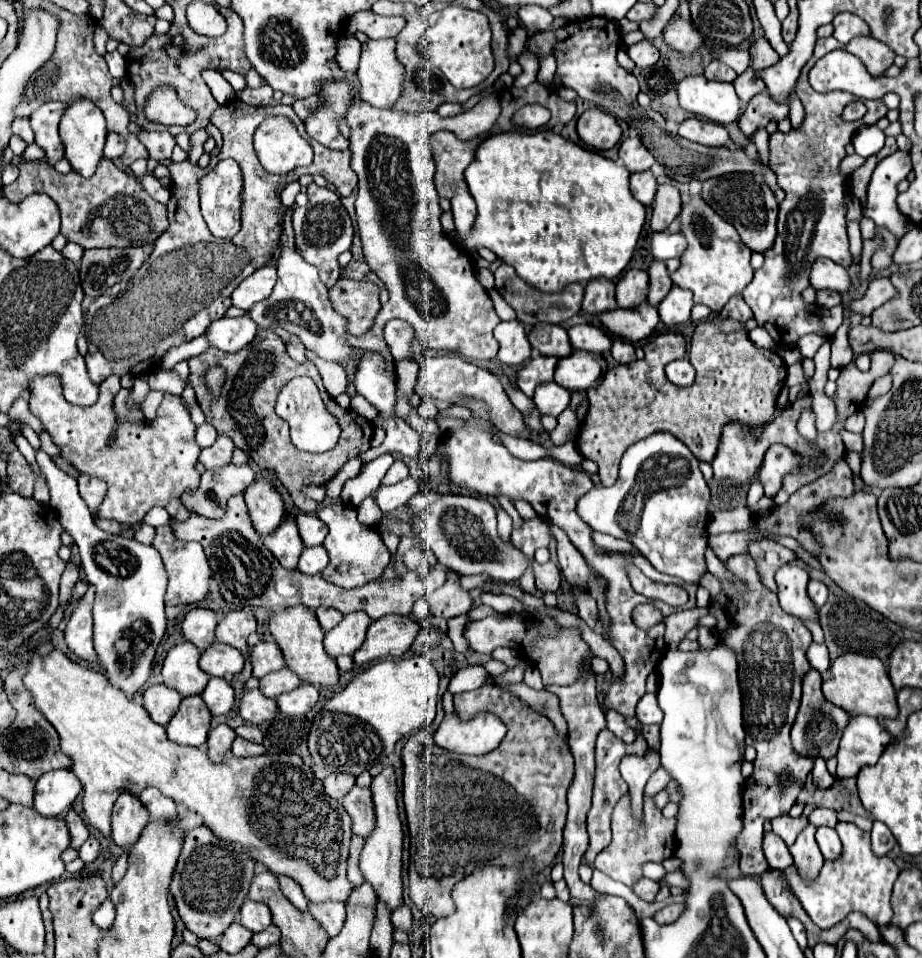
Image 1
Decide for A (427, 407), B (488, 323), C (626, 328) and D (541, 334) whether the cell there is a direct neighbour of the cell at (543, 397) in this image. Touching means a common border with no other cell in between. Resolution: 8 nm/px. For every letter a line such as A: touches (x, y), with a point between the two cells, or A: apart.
A: apart
B: apart
C: apart
D: apart

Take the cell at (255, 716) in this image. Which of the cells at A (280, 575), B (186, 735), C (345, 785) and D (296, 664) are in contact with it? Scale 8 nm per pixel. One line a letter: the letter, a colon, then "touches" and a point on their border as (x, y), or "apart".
A: apart
B: apart
C: apart
D: apart

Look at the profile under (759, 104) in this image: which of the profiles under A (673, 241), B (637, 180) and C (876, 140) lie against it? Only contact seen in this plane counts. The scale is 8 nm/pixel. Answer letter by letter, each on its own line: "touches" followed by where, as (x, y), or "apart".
A: apart
B: apart
C: apart

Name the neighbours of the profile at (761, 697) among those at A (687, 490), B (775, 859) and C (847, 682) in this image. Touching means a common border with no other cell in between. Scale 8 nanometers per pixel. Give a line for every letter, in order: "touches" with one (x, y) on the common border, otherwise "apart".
A: touches (702, 576)
B: touches (764, 852)
C: apart

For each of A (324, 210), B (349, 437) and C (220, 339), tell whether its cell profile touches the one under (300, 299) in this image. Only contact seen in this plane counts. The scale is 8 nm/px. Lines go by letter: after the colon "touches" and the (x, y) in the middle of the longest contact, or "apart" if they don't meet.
A: touches (312, 265)
B: touches (265, 329)
C: touches (252, 321)

